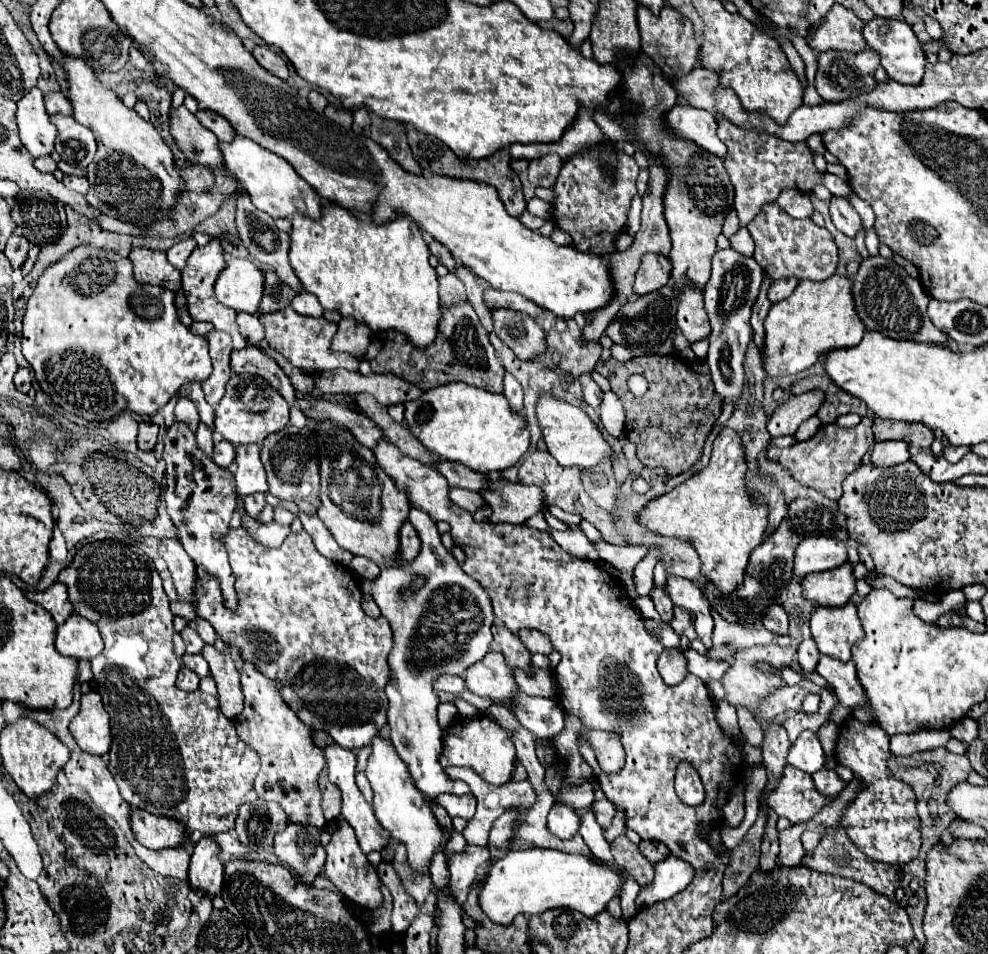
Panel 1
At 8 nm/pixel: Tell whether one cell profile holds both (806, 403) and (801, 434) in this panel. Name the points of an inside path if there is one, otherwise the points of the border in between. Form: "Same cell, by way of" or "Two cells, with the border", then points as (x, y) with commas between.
Two cells, with the border (794, 435), (794, 433), (797, 431), (797, 428), (799, 428), (799, 426), (805, 420), (808, 420), (809, 418), (811, 418), (811, 416), (818, 415)

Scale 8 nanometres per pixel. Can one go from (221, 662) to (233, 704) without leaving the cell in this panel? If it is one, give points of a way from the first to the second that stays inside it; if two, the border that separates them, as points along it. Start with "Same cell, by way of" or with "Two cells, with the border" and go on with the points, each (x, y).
Same cell, by way of (226, 694)

